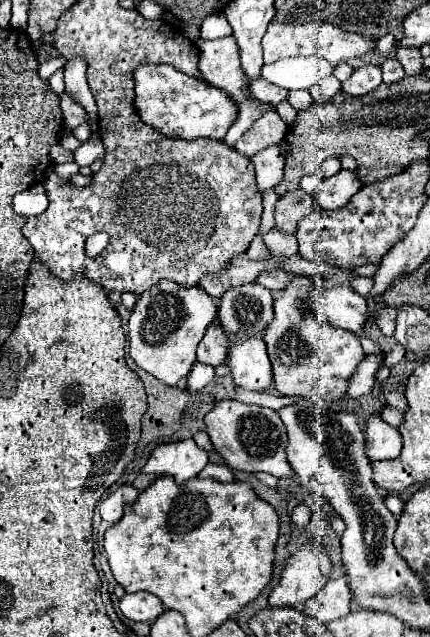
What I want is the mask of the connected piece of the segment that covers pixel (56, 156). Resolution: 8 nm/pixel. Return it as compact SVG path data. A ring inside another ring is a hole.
M56 143L54 147L50 147L50 159L52 159L52 163L68 163L68 161L74 161L74 155L72 155L72 151L68 151L68 149L64 149L60 143Z

